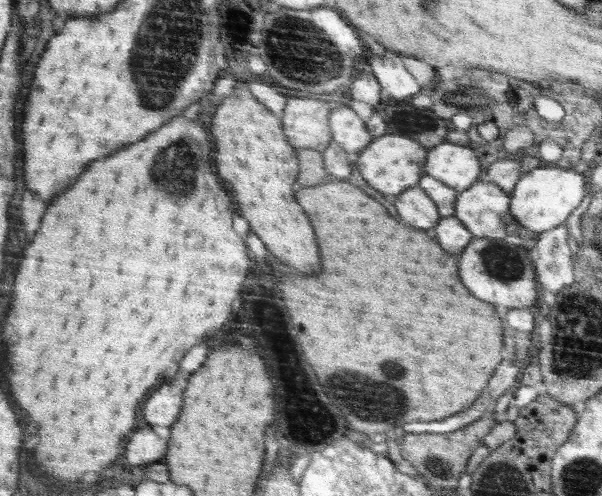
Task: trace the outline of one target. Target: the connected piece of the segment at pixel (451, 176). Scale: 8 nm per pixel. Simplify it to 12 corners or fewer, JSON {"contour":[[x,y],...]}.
{"contour":[[470,146],[429,150],[427,174],[456,192],[483,177]]}

